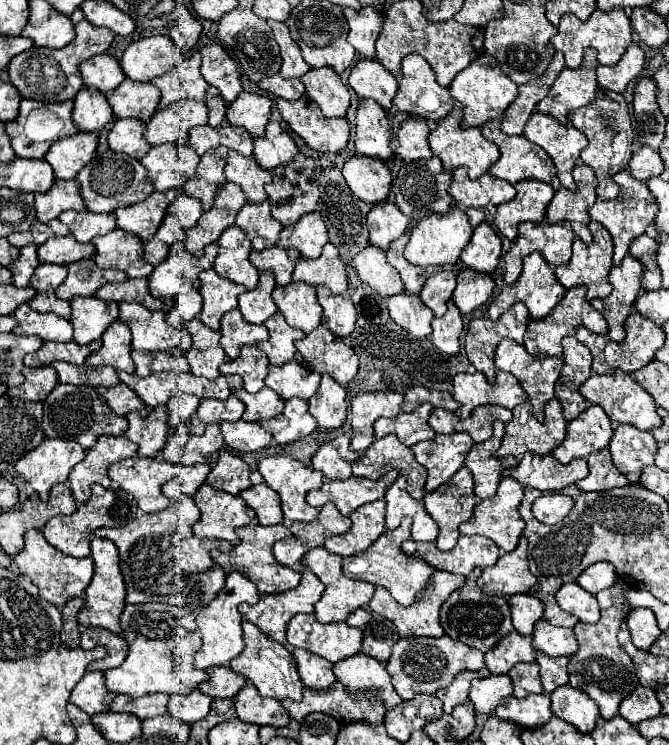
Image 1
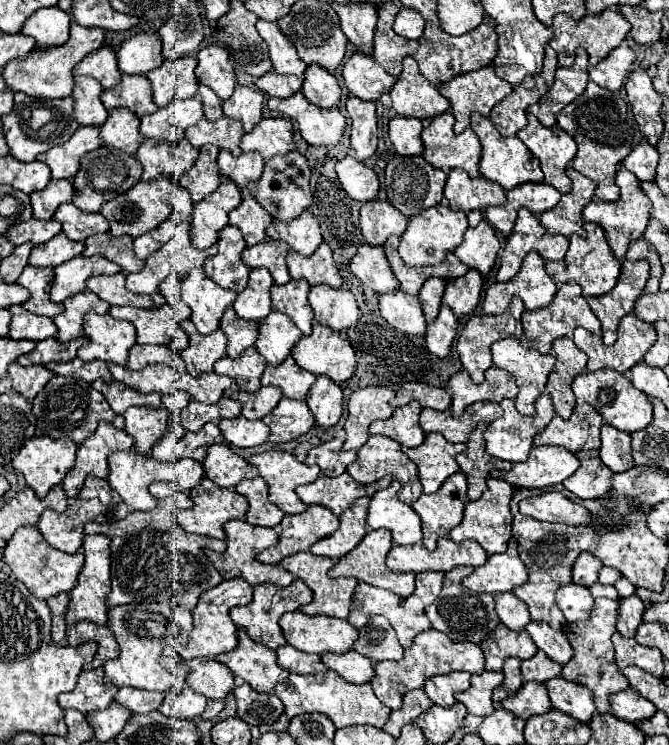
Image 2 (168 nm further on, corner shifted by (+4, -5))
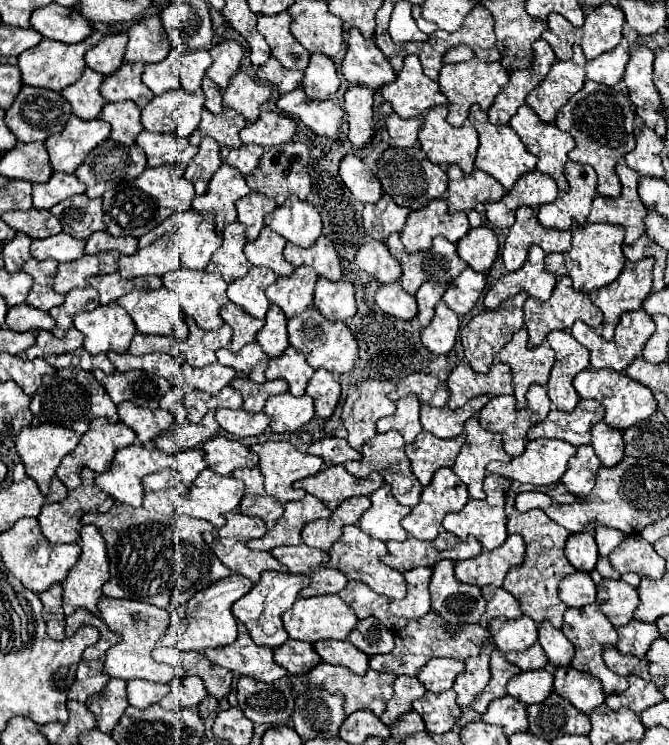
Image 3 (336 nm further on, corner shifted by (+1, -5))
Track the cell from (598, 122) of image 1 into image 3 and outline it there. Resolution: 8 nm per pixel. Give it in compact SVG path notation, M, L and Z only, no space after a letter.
M585 81L583 89L577 91L557 113L555 125L561 131L567 131L575 139L575 149L569 151L569 159L577 163L591 165L597 173L597 193L603 197L617 197L621 193L621 183L615 173L617 161L629 153L635 145L635 113L631 101L625 93L615 91L613 87Z

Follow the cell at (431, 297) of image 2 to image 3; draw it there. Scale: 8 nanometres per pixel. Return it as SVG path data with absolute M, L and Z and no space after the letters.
M425 283L425 285L421 285L421 289L417 291L417 295L415 295L415 297L417 297L417 303L419 303L417 321L421 323L421 327L429 325L429 321L433 319L435 305L441 301L445 289L447 289L445 283Z

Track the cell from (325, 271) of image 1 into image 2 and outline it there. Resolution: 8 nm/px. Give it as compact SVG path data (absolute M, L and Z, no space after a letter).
M322 243L310 257L302 257L300 253L290 251L286 261L292 279L306 279L310 285L330 285L332 289L338 289L342 285L342 277L326 243Z

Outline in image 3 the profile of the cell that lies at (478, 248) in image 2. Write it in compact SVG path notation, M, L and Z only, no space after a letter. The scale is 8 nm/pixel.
M489 227L469 229L469 233L465 237L461 237L461 241L457 243L459 257L471 269L483 271L483 273L487 273L491 269L491 265L495 263L497 251L499 251L497 235Z

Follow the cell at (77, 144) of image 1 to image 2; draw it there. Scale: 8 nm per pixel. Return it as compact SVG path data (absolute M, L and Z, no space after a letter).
M78 127L66 143L38 155L38 161L50 167L52 179L72 179L78 173L80 159L100 145L102 139L98 135L98 127Z

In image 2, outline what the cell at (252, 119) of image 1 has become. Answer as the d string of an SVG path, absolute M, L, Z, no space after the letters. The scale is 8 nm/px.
M238 85L230 99L224 101L224 115L228 119L236 119L244 125L244 131L250 133L254 125L262 119L262 103L264 95L258 89Z

